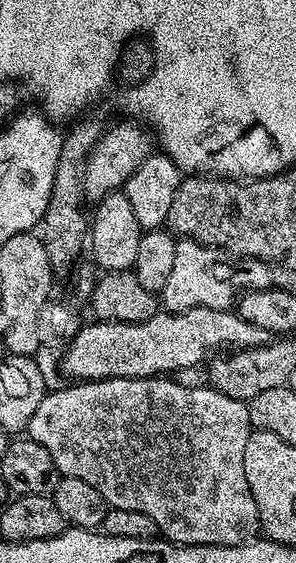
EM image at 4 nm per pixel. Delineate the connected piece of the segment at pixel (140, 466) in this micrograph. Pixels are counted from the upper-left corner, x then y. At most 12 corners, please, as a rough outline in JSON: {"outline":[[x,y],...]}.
{"outline":[[170,377],[47,393],[59,476],[184,547],[257,515],[243,400]]}

